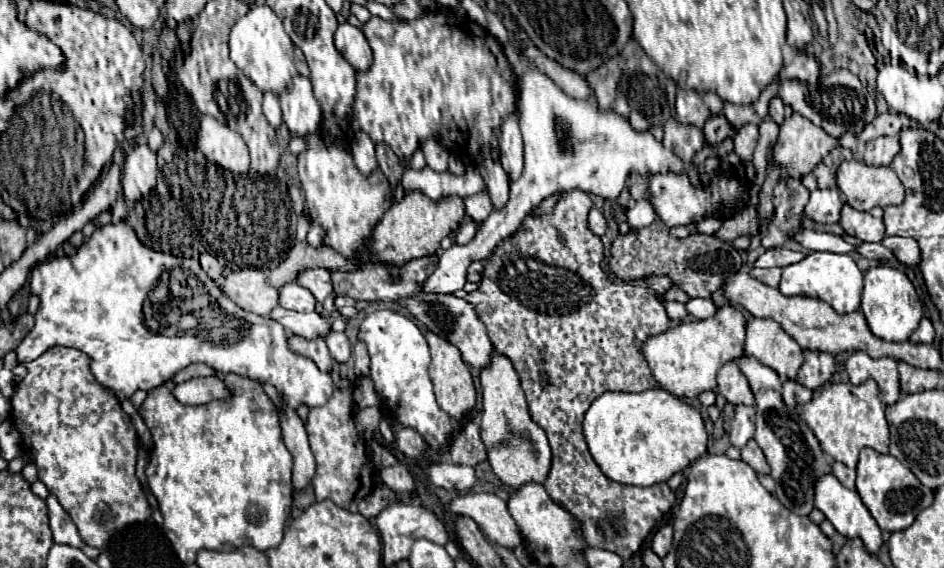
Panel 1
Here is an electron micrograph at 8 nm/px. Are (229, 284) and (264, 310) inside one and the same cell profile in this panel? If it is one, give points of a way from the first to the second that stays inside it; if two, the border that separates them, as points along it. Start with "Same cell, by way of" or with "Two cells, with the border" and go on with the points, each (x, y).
Same cell, by way of (245, 297)

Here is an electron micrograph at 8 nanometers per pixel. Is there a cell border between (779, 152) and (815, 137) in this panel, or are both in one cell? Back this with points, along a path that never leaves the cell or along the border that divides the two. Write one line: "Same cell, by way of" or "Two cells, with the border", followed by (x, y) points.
Same cell, by way of (799, 144)

